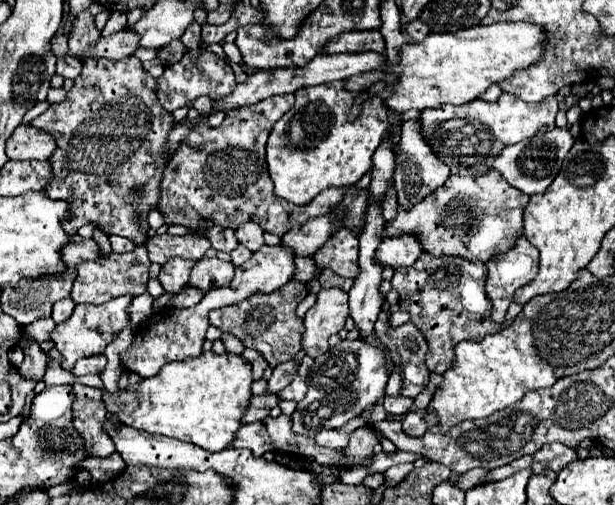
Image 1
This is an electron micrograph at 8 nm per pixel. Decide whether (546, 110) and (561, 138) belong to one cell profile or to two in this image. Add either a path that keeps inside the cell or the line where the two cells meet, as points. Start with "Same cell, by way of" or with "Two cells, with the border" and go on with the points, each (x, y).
Two cells, with the border (492, 168), (493, 161), (495, 161), (497, 155), (500, 155), (501, 151), (509, 145), (528, 140), (528, 138), (541, 133), (548, 133), (556, 127)

